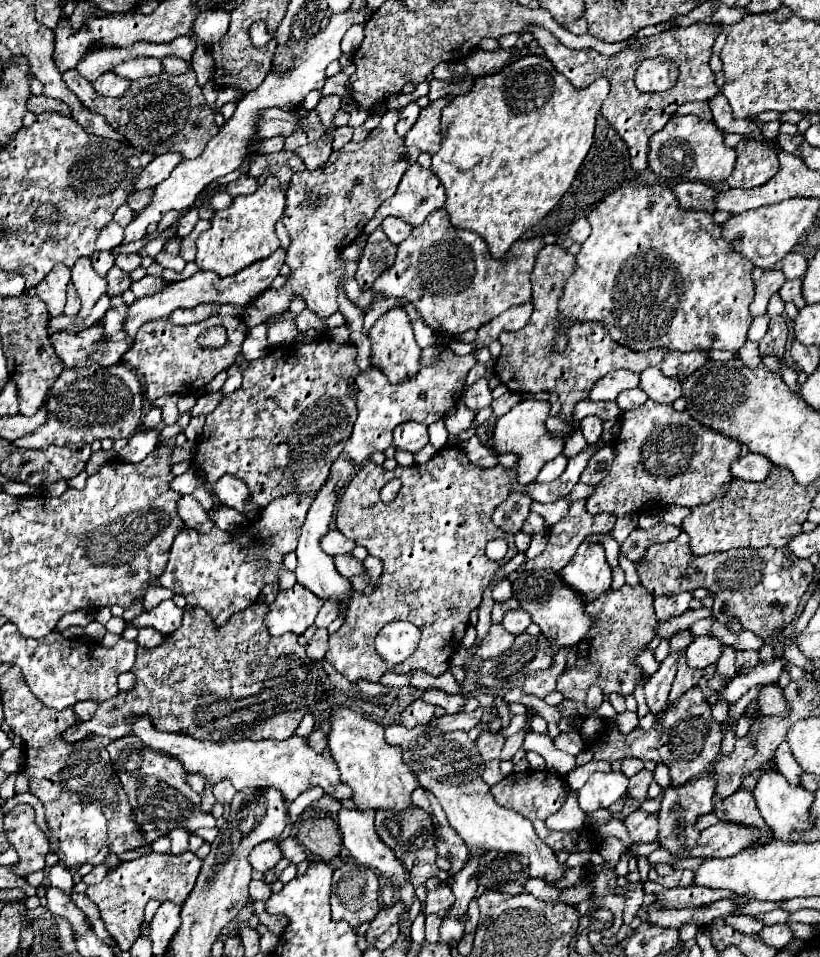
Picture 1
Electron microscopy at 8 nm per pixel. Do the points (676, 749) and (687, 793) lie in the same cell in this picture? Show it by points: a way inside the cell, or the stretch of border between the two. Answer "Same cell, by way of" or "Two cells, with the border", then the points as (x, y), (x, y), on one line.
Two cells, with the border (656, 763), (664, 763), (666, 764), (666, 766), (668, 766), (672, 782), (675, 785), (687, 784), (690, 780), (693, 780), (703, 774), (708, 773)

